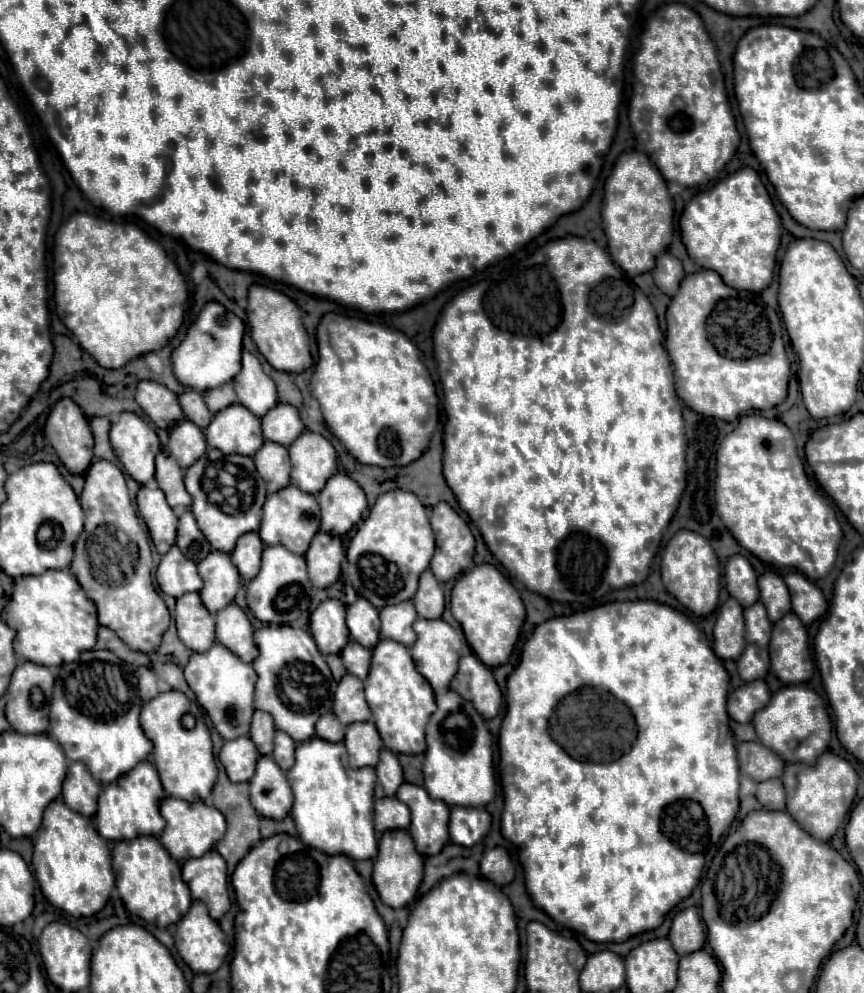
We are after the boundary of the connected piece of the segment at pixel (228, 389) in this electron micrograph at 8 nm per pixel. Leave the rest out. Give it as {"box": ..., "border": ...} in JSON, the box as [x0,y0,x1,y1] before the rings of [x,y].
{"box":[203,384,237,414],"border":[[[231,384],[217,386],[213,390],[205,390],[203,398],[205,398],[205,404],[209,406],[211,414],[215,414],[217,410],[223,410],[225,406],[231,406],[233,402],[237,402],[237,394],[235,394]]]}

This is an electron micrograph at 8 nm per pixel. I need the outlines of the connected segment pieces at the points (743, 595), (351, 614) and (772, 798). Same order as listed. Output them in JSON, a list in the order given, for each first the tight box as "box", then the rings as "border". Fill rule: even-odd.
[{"box":[725,554,759,608],"border":[[[739,554],[731,556],[725,564],[725,584],[727,584],[727,592],[733,598],[737,598],[737,602],[743,608],[751,606],[759,598],[755,570],[751,568],[749,560]]]},{"box":[347,598,379,650],"border":[[[357,598],[357,602],[347,608],[347,628],[355,642],[371,650],[379,642],[377,608],[365,602],[365,598]]]},{"box":[755,778,785,810],"border":[[[781,778],[757,782],[755,798],[761,802],[765,810],[783,810],[785,808],[785,790]]]}]

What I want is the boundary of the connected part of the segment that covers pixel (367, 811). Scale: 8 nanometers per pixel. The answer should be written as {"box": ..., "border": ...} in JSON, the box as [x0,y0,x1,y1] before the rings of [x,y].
{"box":[287,738,377,860],"border":[[[311,738],[307,742],[301,742],[297,746],[295,754],[295,764],[287,772],[287,780],[293,790],[293,808],[291,816],[295,820],[299,838],[325,854],[341,854],[347,856],[349,860],[367,860],[377,856],[377,838],[375,838],[375,828],[373,828],[373,786],[375,786],[375,770],[373,768],[361,768],[361,776],[349,776],[345,766],[343,766],[343,754],[345,746],[343,744],[333,744],[325,742],[321,738]]]}

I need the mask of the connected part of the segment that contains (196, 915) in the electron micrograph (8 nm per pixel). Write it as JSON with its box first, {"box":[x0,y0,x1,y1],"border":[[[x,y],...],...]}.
{"box":[175,900,229,974],"border":[[[193,900],[189,914],[185,914],[185,918],[181,918],[177,922],[177,932],[175,932],[175,948],[179,952],[179,956],[185,960],[185,964],[199,974],[211,974],[215,970],[219,970],[219,966],[223,964],[229,948],[225,942],[225,934],[219,928],[219,924],[209,916],[207,906],[199,900]]]}

